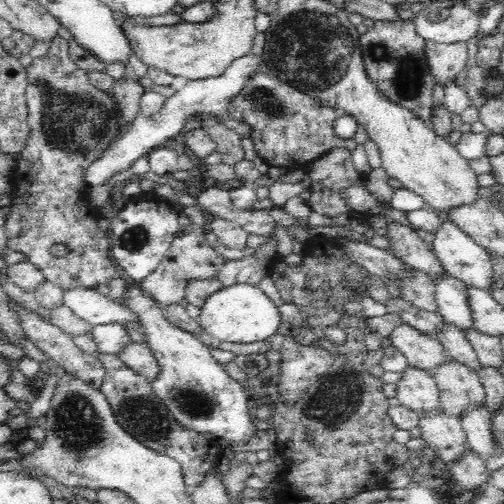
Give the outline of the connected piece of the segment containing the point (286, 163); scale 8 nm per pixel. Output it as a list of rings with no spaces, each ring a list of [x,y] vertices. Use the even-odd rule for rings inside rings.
[[[253,72],[244,86],[227,104],[229,119],[240,120],[250,126],[253,145],[258,158],[269,167],[290,169],[316,163],[316,160],[343,148],[352,152],[356,148],[354,138],[338,137],[334,122],[339,115],[333,108],[326,108],[313,96],[292,88],[287,82],[269,72]]]

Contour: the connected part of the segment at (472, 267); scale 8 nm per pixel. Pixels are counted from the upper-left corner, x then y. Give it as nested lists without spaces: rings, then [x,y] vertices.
[[[425,204],[426,210],[432,211],[440,219],[440,228],[436,228],[434,232],[434,242],[430,248],[434,251],[436,259],[440,261],[440,265],[444,272],[464,281],[464,284],[472,284],[476,287],[490,290],[493,281],[493,266],[490,263],[490,256],[482,246],[477,244],[466,232],[458,228],[456,224],[449,218],[449,212],[437,210]]]

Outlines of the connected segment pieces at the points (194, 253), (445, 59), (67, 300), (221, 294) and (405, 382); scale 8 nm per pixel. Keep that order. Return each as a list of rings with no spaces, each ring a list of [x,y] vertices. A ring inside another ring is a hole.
[[[194,204],[179,210],[189,217],[191,224],[180,226],[180,231],[172,240],[160,265],[138,283],[144,292],[164,305],[180,303],[185,298],[185,288],[190,280],[214,279],[219,265],[227,261],[210,247],[206,240],[207,228],[201,207]]]
[[[428,40],[424,44],[424,51],[428,57],[432,77],[442,86],[460,78],[461,73],[467,68],[468,49],[466,41],[446,44]]]
[[[86,287],[63,289],[64,305],[70,308],[88,325],[106,325],[130,321],[135,323],[136,317],[128,309],[124,309],[114,299]]]
[[[236,284],[222,288],[206,298],[196,319],[210,336],[234,344],[252,344],[276,334],[281,325],[281,313],[273,301],[258,287]]]
[[[408,365],[400,371],[400,380],[396,383],[396,397],[400,404],[421,415],[424,411],[442,409],[439,390],[431,373]]]

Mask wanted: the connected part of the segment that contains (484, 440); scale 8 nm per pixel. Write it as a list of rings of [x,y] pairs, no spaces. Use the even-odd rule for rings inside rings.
[[[471,404],[464,408],[459,423],[465,434],[465,444],[472,451],[488,457],[497,454],[491,435],[491,414],[483,404]]]

